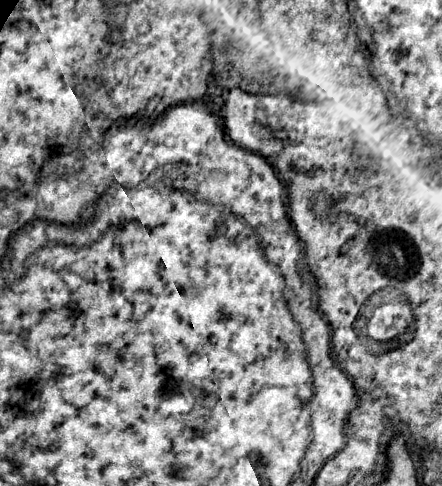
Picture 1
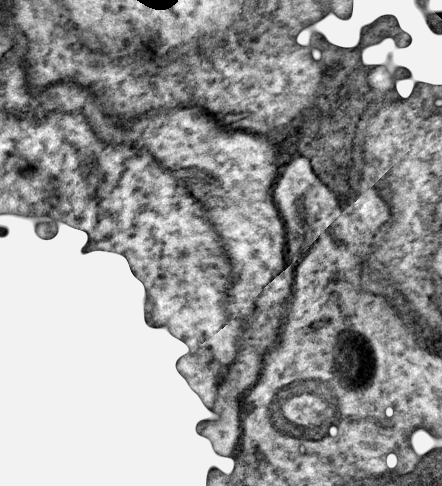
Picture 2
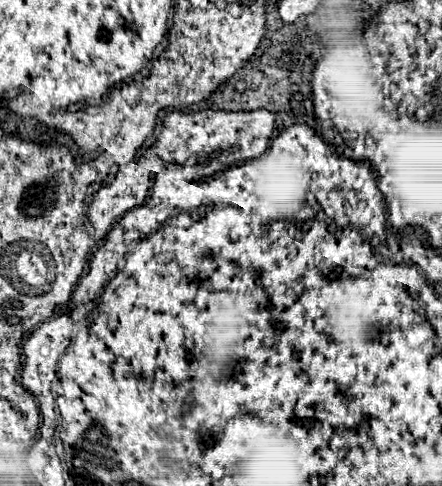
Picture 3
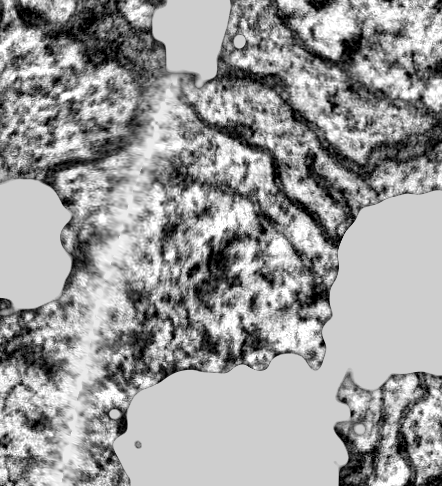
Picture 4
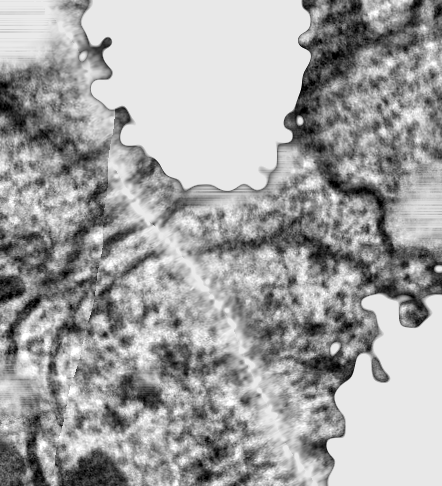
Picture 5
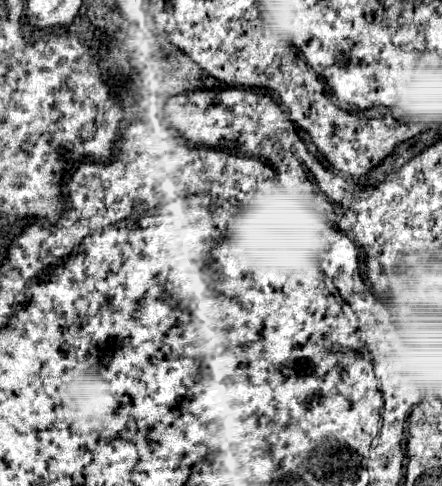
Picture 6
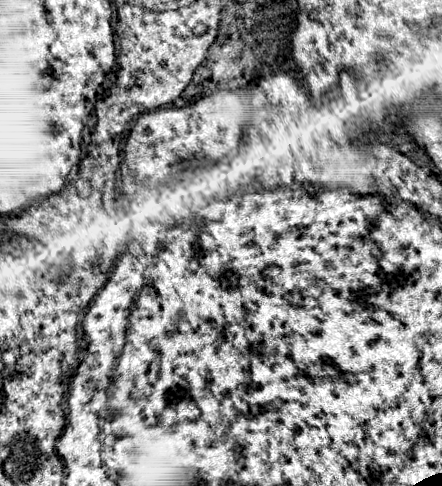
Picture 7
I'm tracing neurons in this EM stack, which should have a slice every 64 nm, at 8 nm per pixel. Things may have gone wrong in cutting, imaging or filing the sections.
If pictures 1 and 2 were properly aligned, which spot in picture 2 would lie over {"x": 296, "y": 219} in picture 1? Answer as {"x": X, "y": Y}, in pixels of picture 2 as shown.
{"x": 299, "y": 271}

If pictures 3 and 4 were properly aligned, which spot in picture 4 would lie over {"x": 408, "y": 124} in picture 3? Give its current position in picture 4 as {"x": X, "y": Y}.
{"x": 25, "y": 139}

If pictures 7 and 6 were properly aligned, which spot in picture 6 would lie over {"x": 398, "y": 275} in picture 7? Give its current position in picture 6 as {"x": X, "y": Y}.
{"x": 67, "y": 335}

